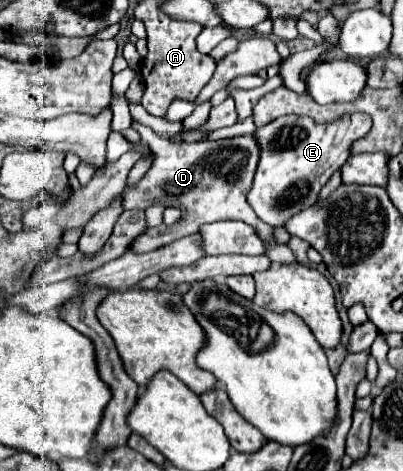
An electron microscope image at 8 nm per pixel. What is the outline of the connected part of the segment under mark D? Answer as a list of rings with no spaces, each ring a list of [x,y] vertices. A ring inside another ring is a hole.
[[[133,121],[133,129],[141,133],[141,141],[155,151],[155,165],[145,173],[135,189],[123,193],[125,209],[147,209],[151,205],[177,207],[181,209],[181,219],[171,227],[153,227],[141,233],[129,247],[133,253],[147,253],[169,245],[175,239],[197,233],[201,225],[221,221],[221,219],[241,219],[259,229],[259,235],[267,243],[267,255],[275,263],[297,263],[297,257],[287,245],[277,245],[271,237],[271,227],[259,221],[247,203],[247,193],[251,191],[253,177],[259,165],[259,143],[255,135],[219,139],[219,141],[199,141],[199,143],[173,143],[155,135],[149,127]]]

